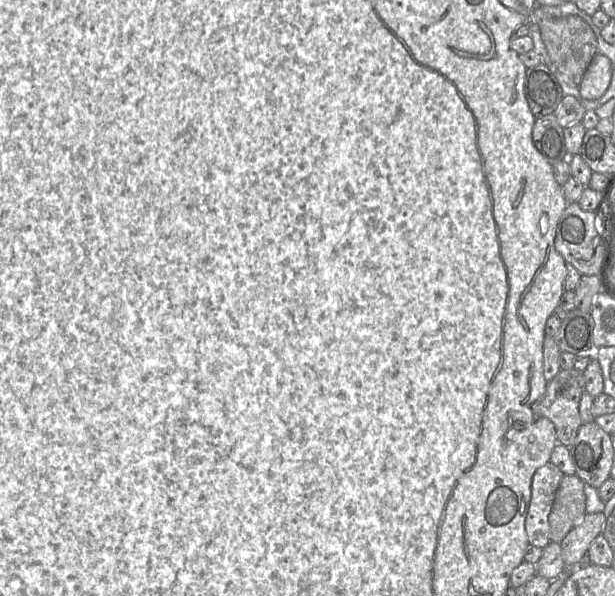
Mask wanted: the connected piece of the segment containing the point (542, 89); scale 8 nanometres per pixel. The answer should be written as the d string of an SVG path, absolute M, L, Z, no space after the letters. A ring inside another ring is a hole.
M541 63L526 69L524 90L536 119L554 113L564 97L553 72Z

